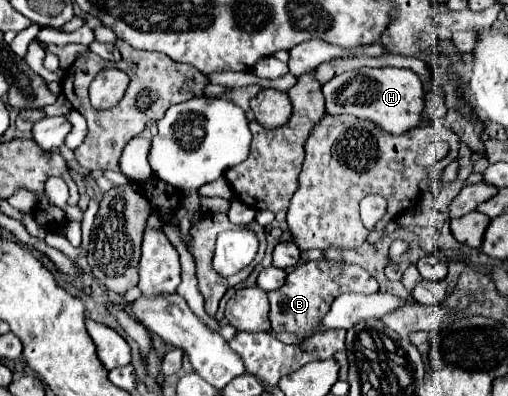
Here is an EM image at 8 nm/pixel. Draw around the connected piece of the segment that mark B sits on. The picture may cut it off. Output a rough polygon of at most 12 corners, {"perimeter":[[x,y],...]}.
{"perimeter":[[309,261],[269,291],[277,333],[311,333],[341,293],[375,293],[359,265]]}

